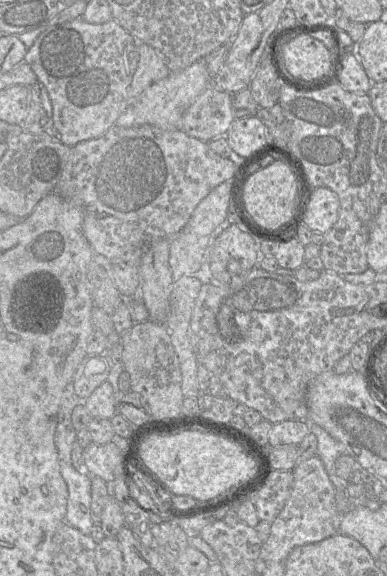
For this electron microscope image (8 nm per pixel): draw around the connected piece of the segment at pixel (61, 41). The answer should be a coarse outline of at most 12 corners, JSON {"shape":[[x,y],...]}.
{"shape":[[115,19],[51,26],[27,62],[65,145],[130,103],[137,40]]}

